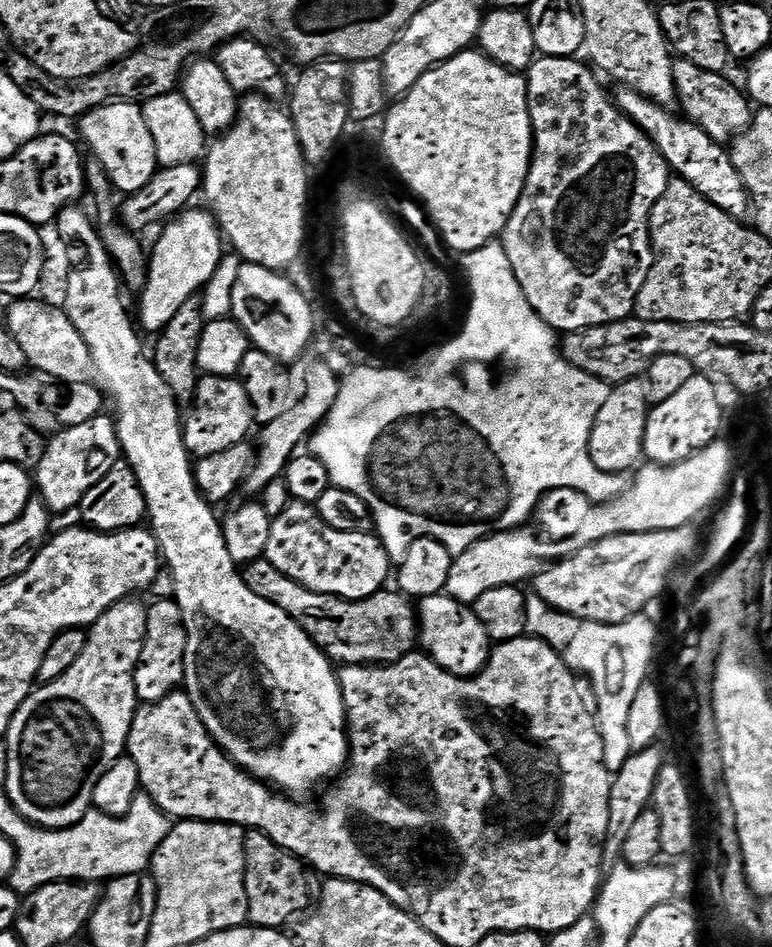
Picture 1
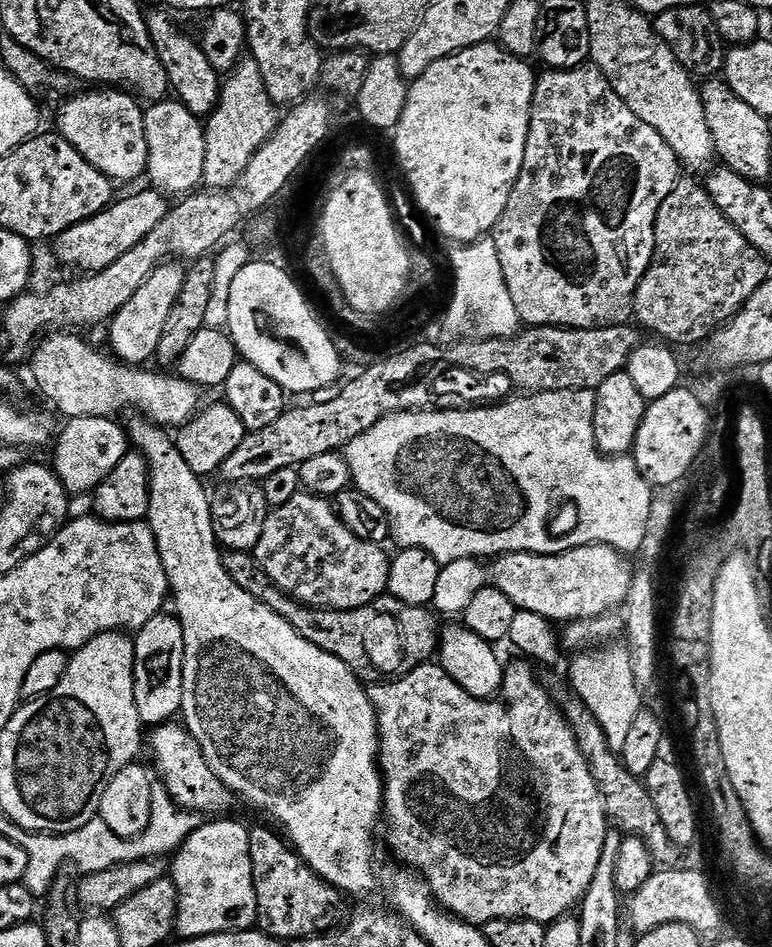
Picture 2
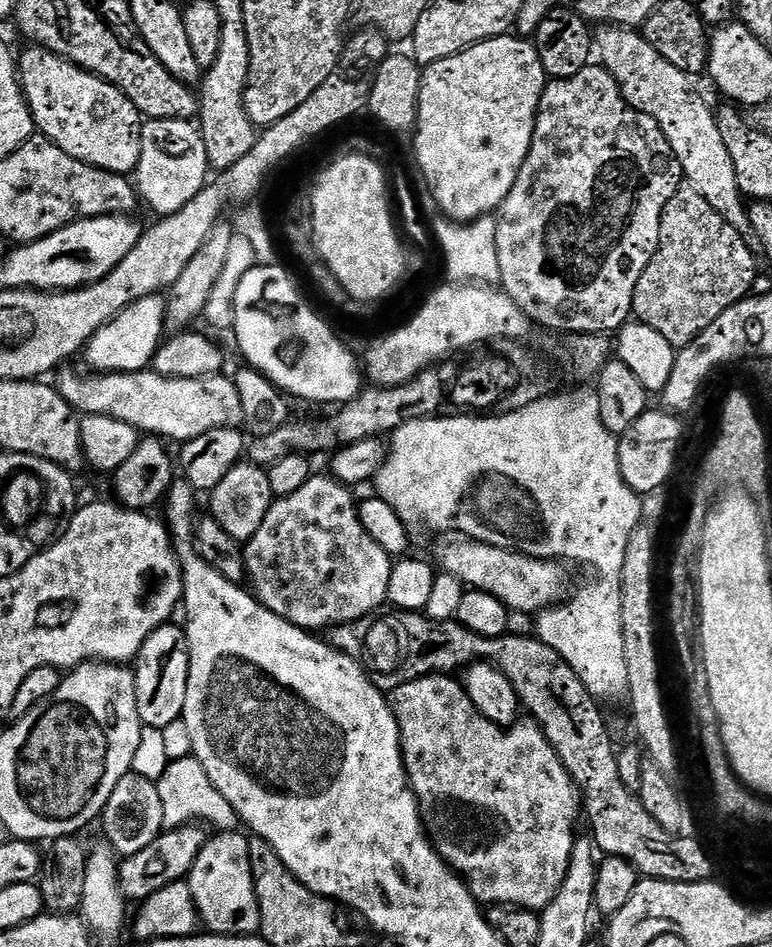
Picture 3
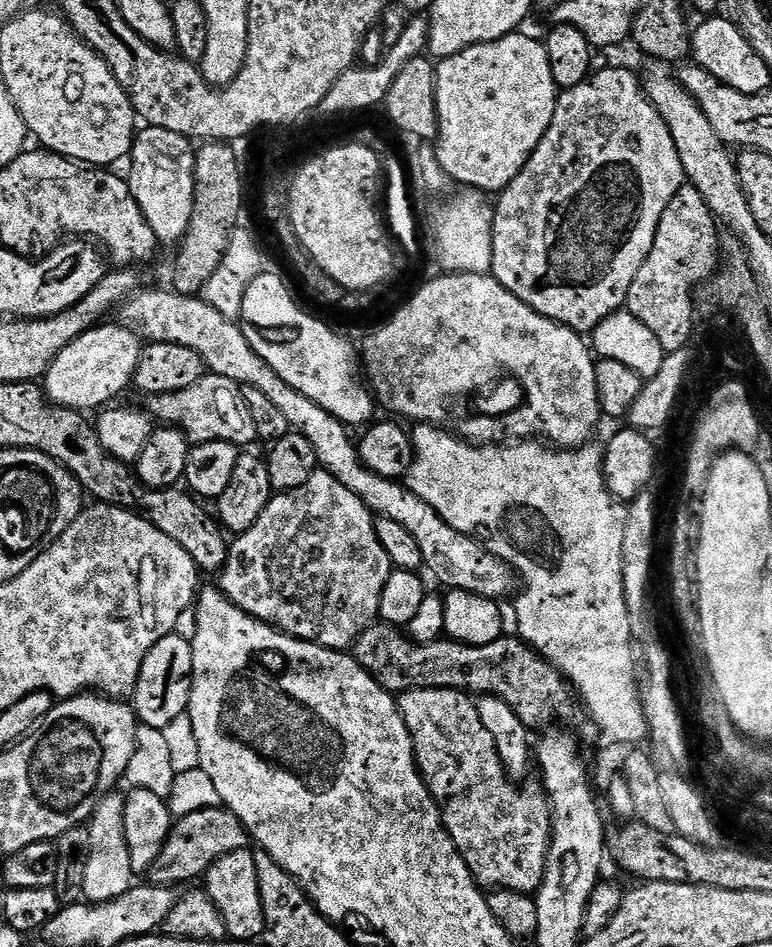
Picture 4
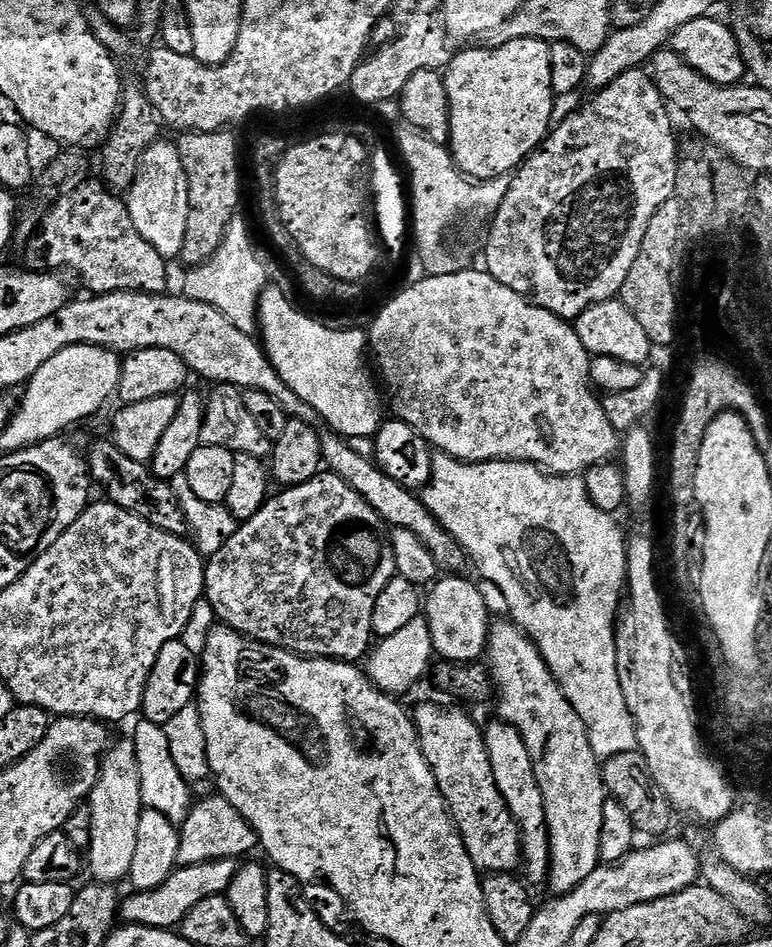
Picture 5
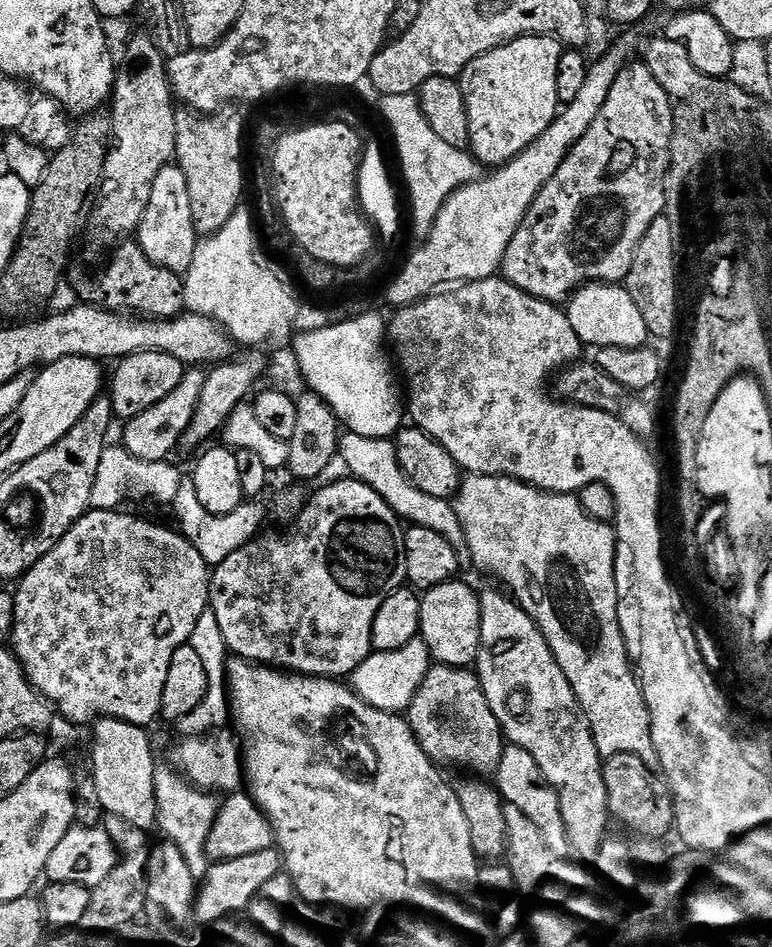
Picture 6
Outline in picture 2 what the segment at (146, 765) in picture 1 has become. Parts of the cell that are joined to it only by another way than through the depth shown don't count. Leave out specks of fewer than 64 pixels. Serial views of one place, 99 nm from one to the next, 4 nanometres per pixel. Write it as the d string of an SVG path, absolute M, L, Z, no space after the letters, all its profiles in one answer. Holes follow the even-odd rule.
M169 722L159 725L153 732L152 752L156 766L160 772L160 781L169 792L169 796L183 810L220 816L233 808L238 802L234 792L213 771L210 770L198 746L197 739L178 722Z

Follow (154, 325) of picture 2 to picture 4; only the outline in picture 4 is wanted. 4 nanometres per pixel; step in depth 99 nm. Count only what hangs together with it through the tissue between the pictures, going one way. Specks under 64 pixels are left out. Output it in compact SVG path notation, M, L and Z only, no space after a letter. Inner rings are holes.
M101 323L83 332L77 340L70 342L70 346L57 354L56 361L48 368L42 380L46 395L53 404L77 410L100 410L111 405L115 401L112 399L119 392L126 391L128 384L130 388L140 361L141 337L123 323L108 323Z

